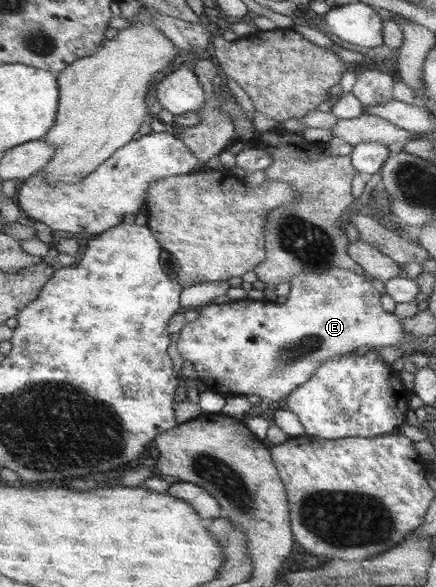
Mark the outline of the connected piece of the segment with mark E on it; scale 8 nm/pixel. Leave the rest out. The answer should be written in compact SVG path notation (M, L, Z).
M330 269L328 273L305 273L304 275L296 276L290 283L291 292L284 303L281 303L280 299L276 301L266 301L265 299L248 300L246 298L230 301L228 304L224 305L214 303L203 307L196 320L184 324L179 332L179 339L176 341L178 351L185 362L191 363L194 366L198 379L202 381L208 391L221 394L224 397L250 395L250 393L254 393L254 395L260 397L263 406L273 407L276 403L280 403L281 400L286 400L286 397L290 396L296 388L310 381L314 372L320 365L331 357L354 351L354 349L358 349L358 347L362 347L362 345L366 345L370 349L390 347L390 345L396 347L403 345L405 341L411 339L403 326L403 319L395 313L384 311L382 302L383 294L375 288L371 282L371 278L366 275L362 276L358 273L348 271L347 269Z

